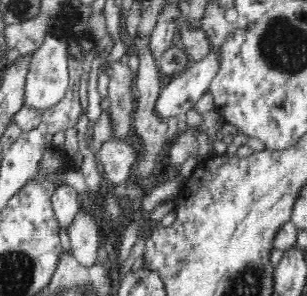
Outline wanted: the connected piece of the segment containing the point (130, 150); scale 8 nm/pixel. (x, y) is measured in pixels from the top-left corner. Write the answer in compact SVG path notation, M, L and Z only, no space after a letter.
M111 138L102 145L99 159L110 186L115 187L133 177L133 170L140 158L135 148L120 139Z

